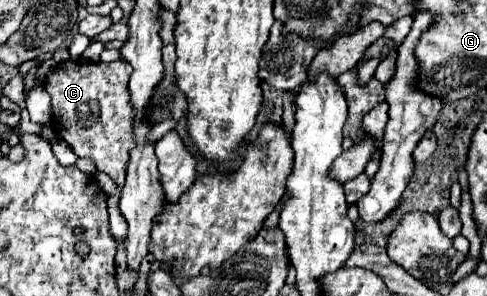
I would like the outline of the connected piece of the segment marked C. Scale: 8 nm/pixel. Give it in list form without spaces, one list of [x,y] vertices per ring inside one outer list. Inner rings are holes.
[[[66,60],[44,78],[44,88],[52,96],[54,128],[60,138],[72,146],[76,156],[94,160],[96,170],[108,174],[118,186],[124,184],[128,154],[132,146],[136,146],[128,94],[130,74],[132,66],[126,60],[110,64]]]

